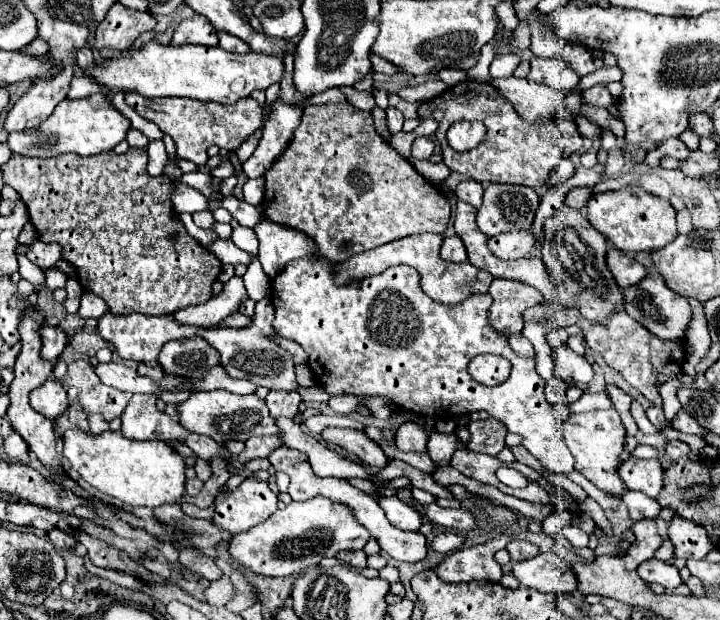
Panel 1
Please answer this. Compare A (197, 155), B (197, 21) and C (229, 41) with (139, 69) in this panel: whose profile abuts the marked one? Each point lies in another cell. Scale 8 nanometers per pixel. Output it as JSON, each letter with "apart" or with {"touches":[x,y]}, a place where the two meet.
{"A":{"touches":[216,101]},"B":{"touches":[194,44]},"C":{"touches":[232,50]}}

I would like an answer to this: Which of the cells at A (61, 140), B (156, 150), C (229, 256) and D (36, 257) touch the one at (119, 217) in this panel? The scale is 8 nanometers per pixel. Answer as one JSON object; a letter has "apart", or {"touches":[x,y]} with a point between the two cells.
{"A":{"touches":[62,154]},"B":{"touches":[146,167]},"C":{"touches":[214,255]},"D":{"touches":[50,243]}}

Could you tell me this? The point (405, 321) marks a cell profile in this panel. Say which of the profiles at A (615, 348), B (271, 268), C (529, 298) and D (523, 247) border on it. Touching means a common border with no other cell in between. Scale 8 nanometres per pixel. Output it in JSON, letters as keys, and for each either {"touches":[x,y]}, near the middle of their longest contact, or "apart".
{"A":{"touches":[537,372]},"B":{"touches":[291,260]},"C":{"touches":[488,319]},"D":"apart"}

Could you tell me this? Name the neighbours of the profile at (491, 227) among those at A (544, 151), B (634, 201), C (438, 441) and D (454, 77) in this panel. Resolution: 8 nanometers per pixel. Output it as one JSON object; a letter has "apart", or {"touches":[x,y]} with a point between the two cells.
{"A":{"touches":[510,183]},"B":"apart","C":"apart","D":"apart"}

